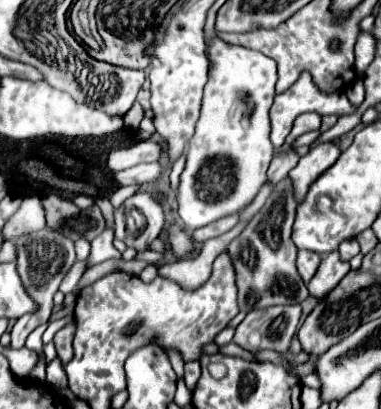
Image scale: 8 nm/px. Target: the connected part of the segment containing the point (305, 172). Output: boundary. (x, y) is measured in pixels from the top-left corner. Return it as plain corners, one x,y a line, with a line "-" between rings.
318,143
310,149
308,155
300,159
300,165
292,169
290,177
296,181
296,201
300,203
304,199
304,193
308,187
328,169
334,165
334,161
340,157
340,147
336,143

